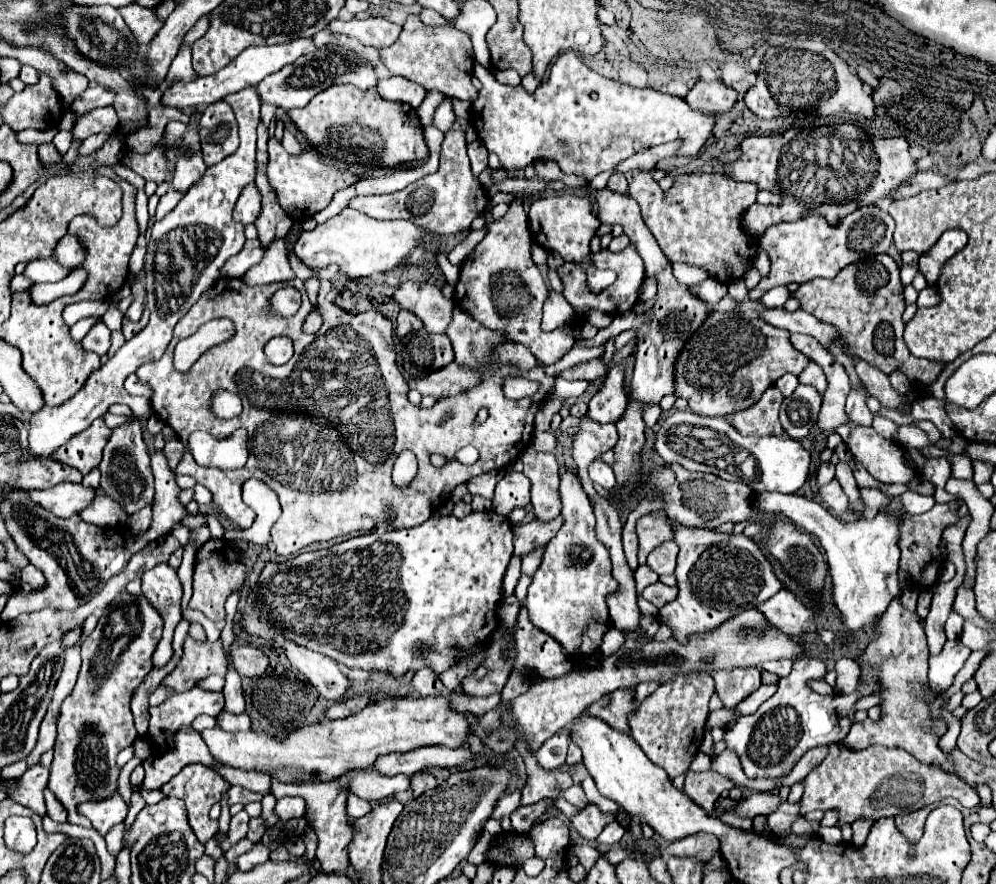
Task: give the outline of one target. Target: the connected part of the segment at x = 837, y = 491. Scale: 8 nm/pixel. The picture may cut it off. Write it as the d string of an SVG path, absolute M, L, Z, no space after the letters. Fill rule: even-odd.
M831 481L825 487L821 487L821 495L823 495L823 501L833 515L840 516L848 509L848 497L838 481Z

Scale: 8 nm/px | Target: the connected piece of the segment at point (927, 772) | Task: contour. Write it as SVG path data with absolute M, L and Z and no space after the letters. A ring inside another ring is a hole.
M831 743L825 761L803 779L803 787L805 791L801 797L799 815L815 809L835 809L839 813L837 827L843 827L845 823L853 823L857 819L877 821L881 817L913 813L927 805L939 803L945 797L957 799L967 809L979 805L977 791L963 783L959 777L945 773L939 767L919 763L903 749L889 749L883 745L871 745L855 751L845 747L843 743Z

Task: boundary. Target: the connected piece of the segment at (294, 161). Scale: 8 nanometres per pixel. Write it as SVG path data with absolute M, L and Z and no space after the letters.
M269 139L269 163L267 163L267 179L273 191L277 193L279 205L283 211L295 221L303 223L305 219L313 217L319 213L323 207L329 205L331 197L353 185L357 181L357 175L363 171L373 171L371 167L361 167L359 163L347 165L347 163L337 163L321 157L317 151L303 149L301 157L289 157L289 153L283 149L283 145L275 139Z

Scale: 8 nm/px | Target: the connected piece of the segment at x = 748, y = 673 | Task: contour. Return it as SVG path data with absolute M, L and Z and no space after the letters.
M755 667L713 671L713 679L715 679L715 693L719 695L723 707L727 709L737 707L745 697L749 697L761 685L761 673Z

